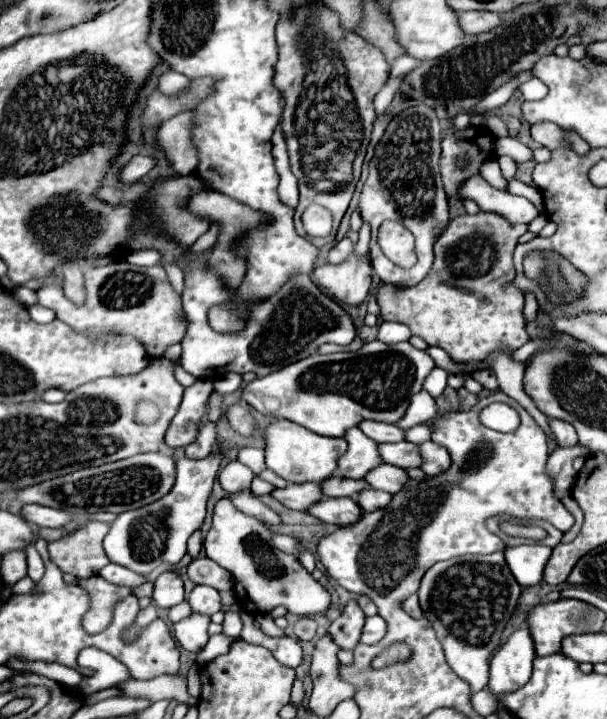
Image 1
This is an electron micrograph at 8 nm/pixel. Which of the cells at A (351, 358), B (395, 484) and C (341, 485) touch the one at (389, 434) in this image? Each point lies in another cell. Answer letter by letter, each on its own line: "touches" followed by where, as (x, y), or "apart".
A: touches (378, 421)
B: apart
C: apart

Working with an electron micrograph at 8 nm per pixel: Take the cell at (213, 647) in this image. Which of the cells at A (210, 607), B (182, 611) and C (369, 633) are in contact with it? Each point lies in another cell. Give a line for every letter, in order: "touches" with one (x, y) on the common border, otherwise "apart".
A: apart
B: apart
C: apart

